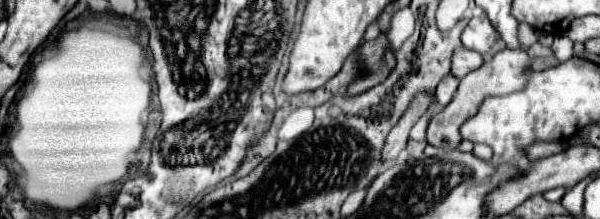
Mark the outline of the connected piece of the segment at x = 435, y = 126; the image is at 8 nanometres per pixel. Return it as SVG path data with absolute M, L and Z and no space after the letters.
M502 50L498 52L494 58L486 60L482 68L470 72L468 76L464 76L460 80L458 92L452 98L452 102L442 108L442 112L438 112L428 126L426 132L426 140L432 146L450 146L456 148L462 138L460 138L460 126L466 122L466 118L472 118L472 114L476 114L476 110L480 108L480 102L488 96L506 96L512 94L516 90L522 90L526 84L526 52L524 50Z

